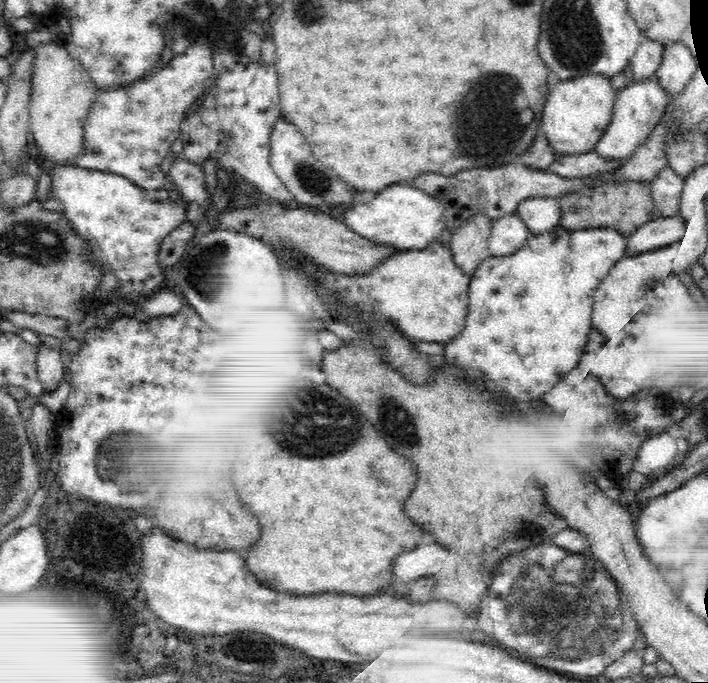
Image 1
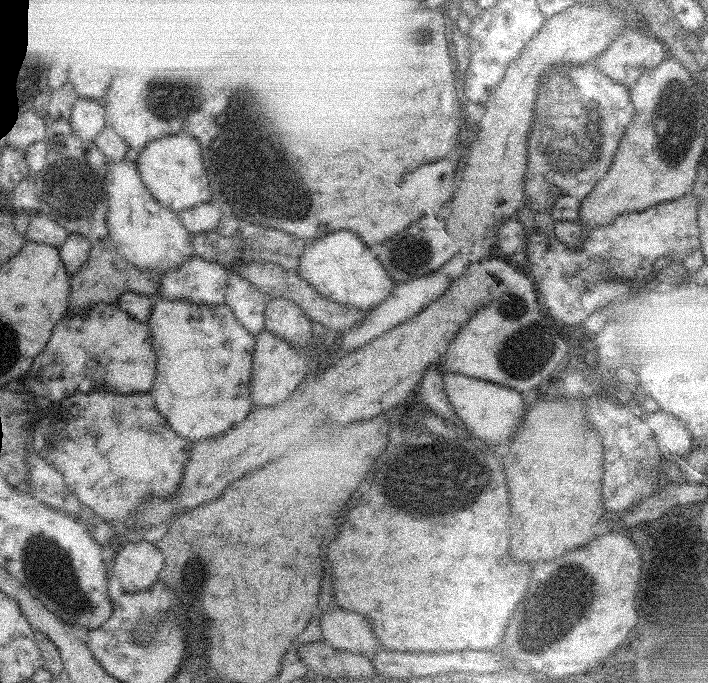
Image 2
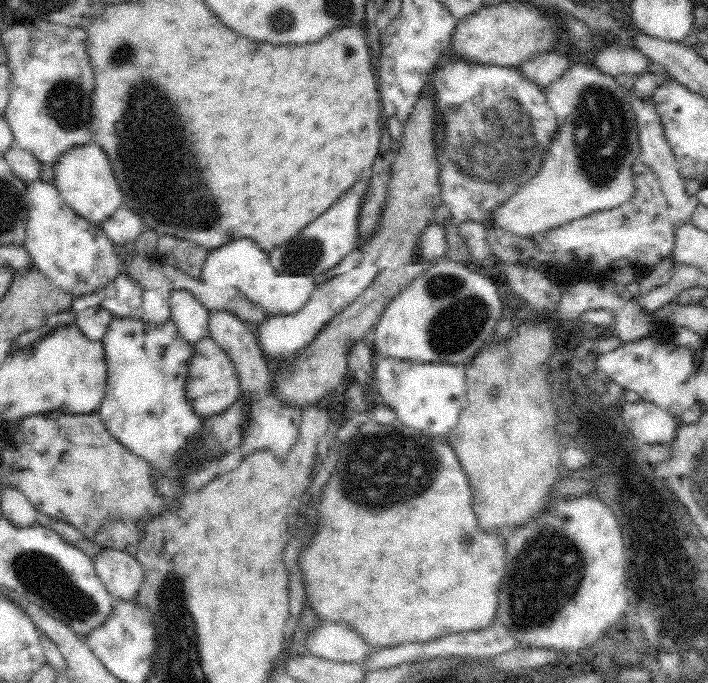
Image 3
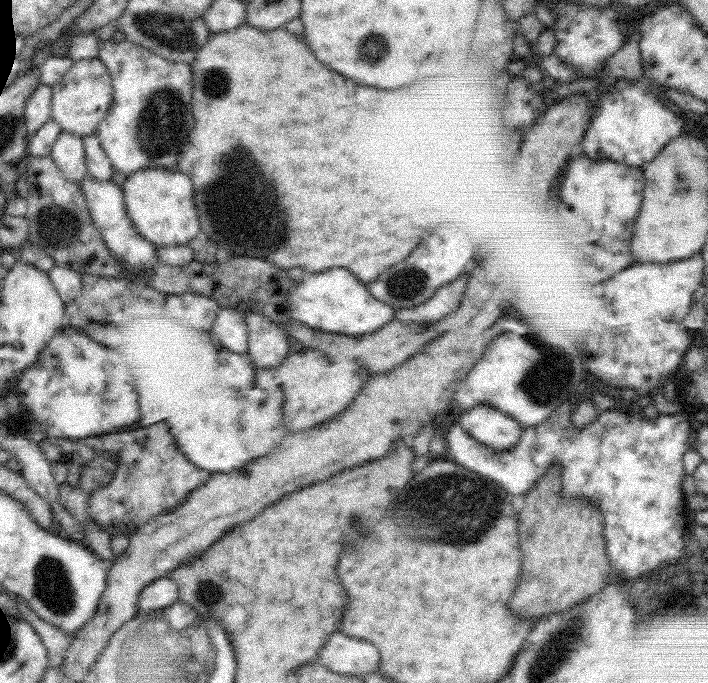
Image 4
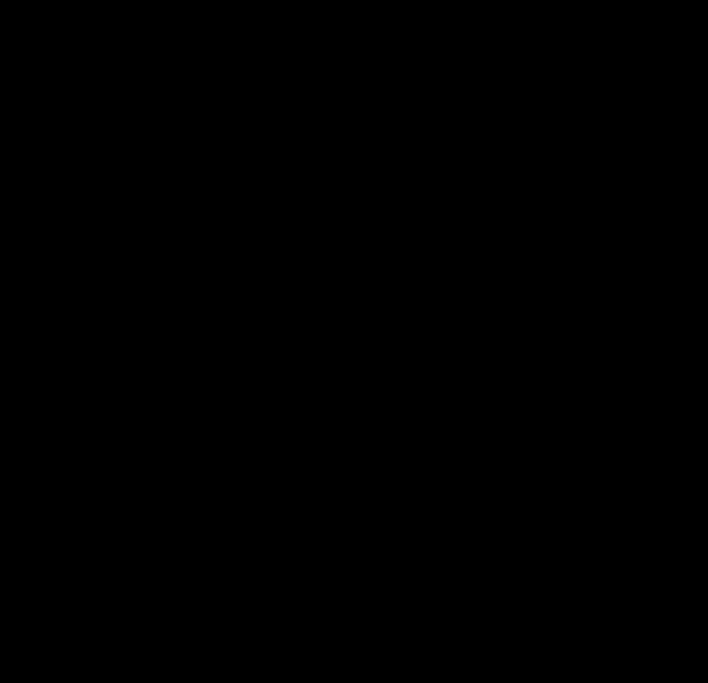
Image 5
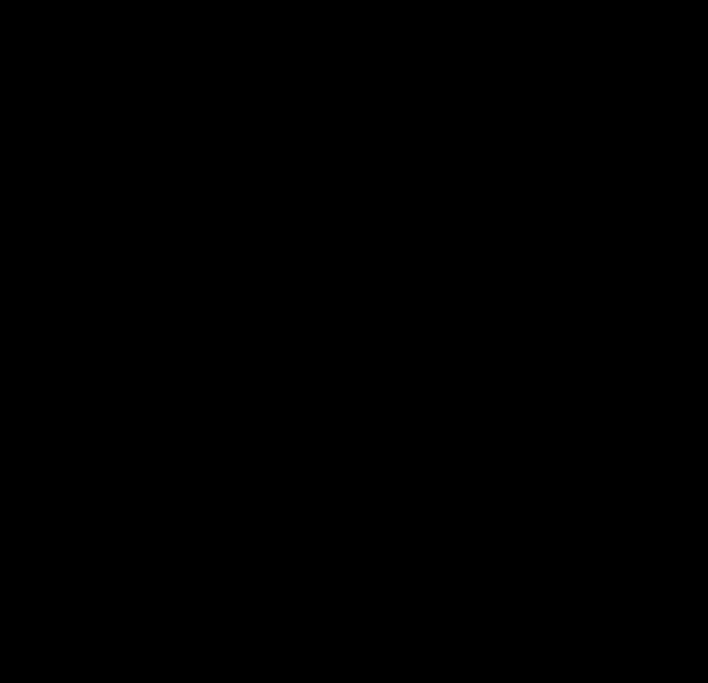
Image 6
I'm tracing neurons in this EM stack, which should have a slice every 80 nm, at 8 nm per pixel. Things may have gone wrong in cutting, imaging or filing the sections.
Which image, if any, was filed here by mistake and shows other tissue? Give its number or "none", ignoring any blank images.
none

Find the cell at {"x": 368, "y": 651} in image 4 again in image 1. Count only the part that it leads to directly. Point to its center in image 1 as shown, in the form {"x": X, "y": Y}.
{"x": 432, "y": 560}

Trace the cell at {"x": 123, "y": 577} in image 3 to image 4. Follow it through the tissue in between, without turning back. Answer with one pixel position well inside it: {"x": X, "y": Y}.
{"x": 160, "y": 595}

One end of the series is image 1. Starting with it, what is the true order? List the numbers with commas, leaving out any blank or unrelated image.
1, 4, 2, 3

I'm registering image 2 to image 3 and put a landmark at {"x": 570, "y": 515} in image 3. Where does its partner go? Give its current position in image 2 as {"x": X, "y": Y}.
{"x": 602, "y": 545}

